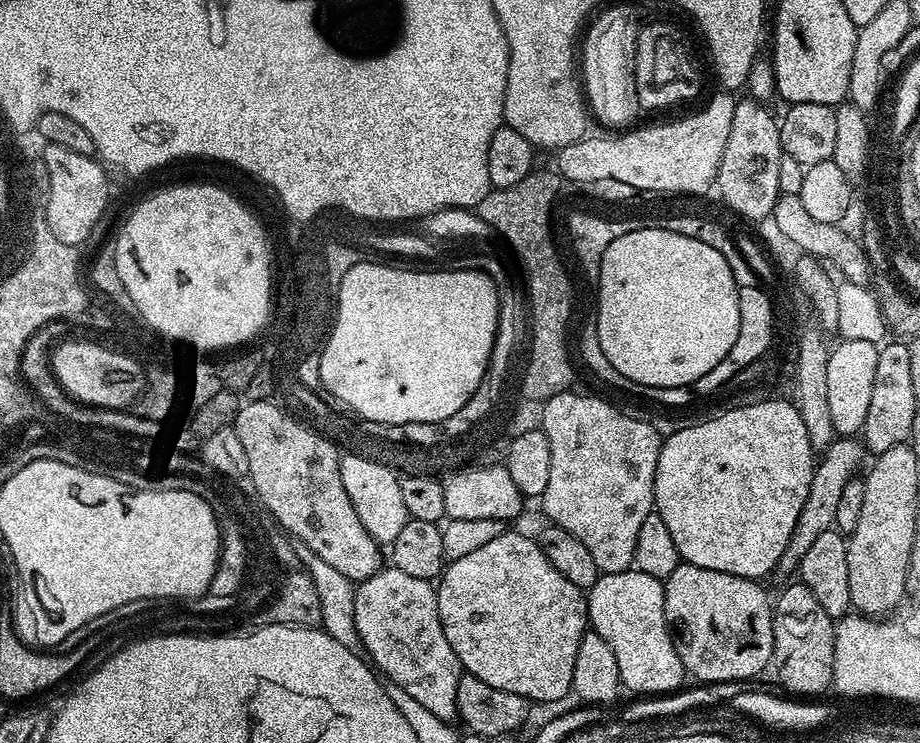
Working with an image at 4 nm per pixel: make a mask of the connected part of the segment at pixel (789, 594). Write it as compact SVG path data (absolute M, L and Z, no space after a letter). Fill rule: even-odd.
M793 582L780 597L775 597L772 625L774 650L771 667L776 668L784 692L800 698L816 698L821 695L819 692L831 689L836 626L804 584Z

